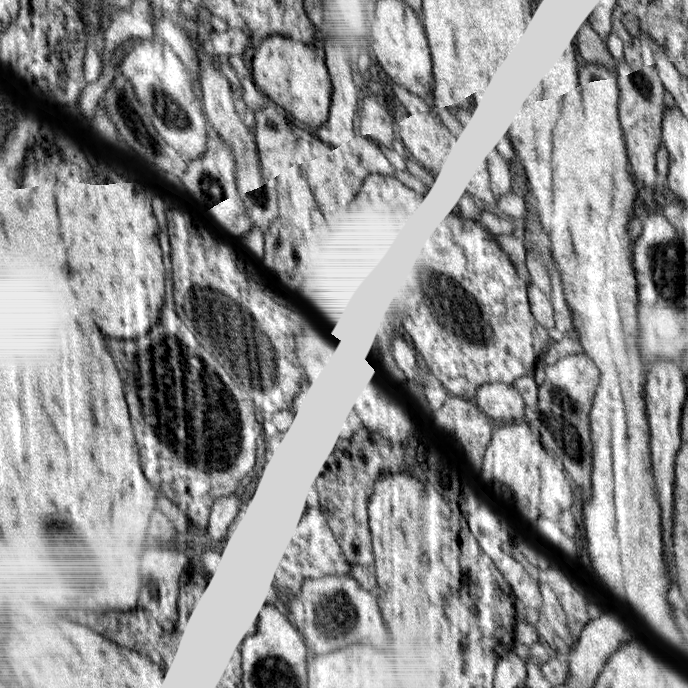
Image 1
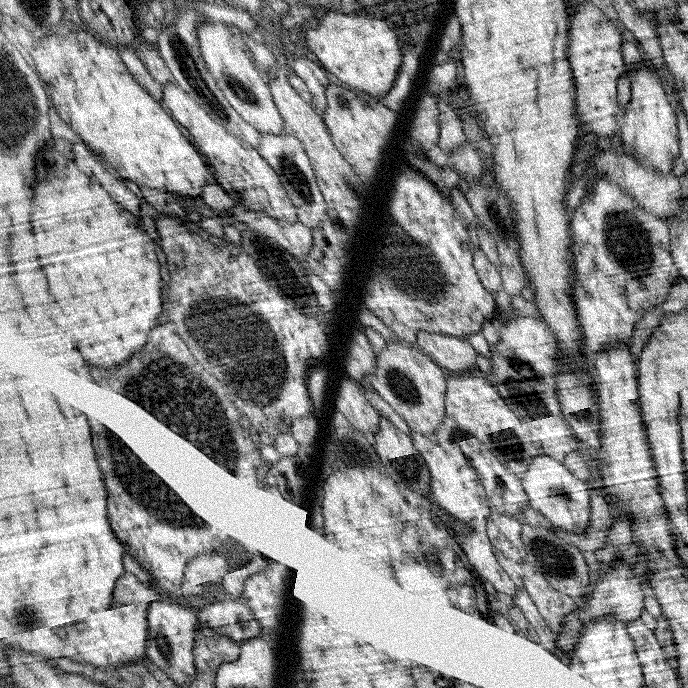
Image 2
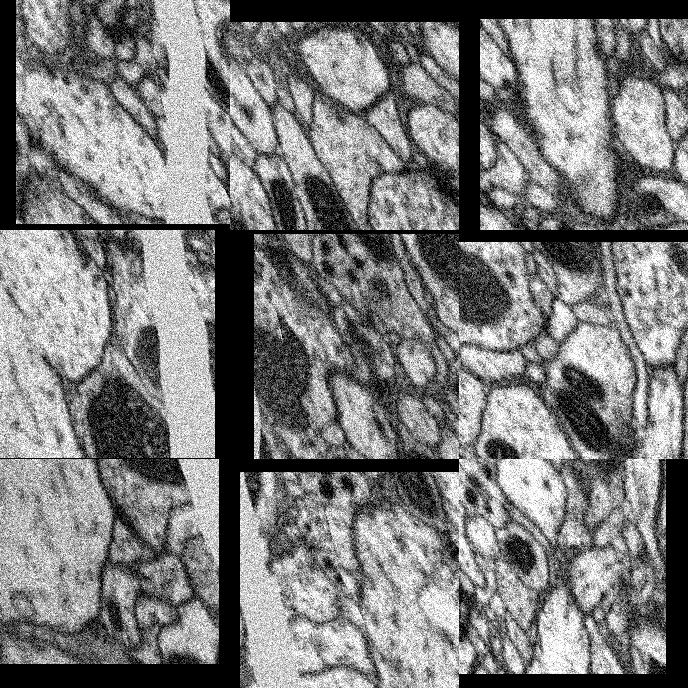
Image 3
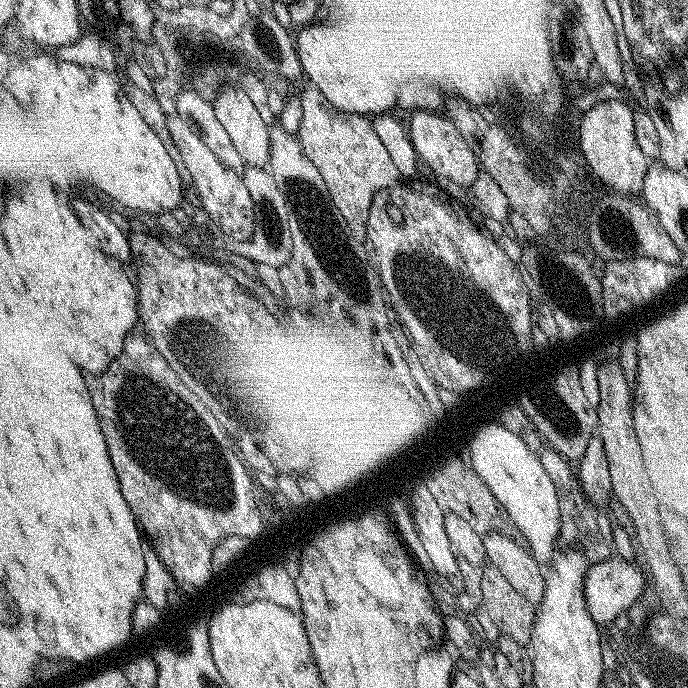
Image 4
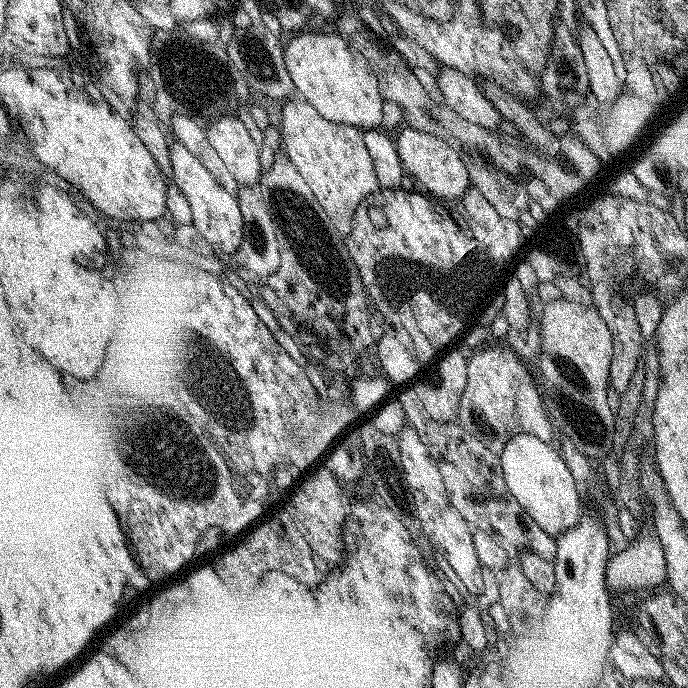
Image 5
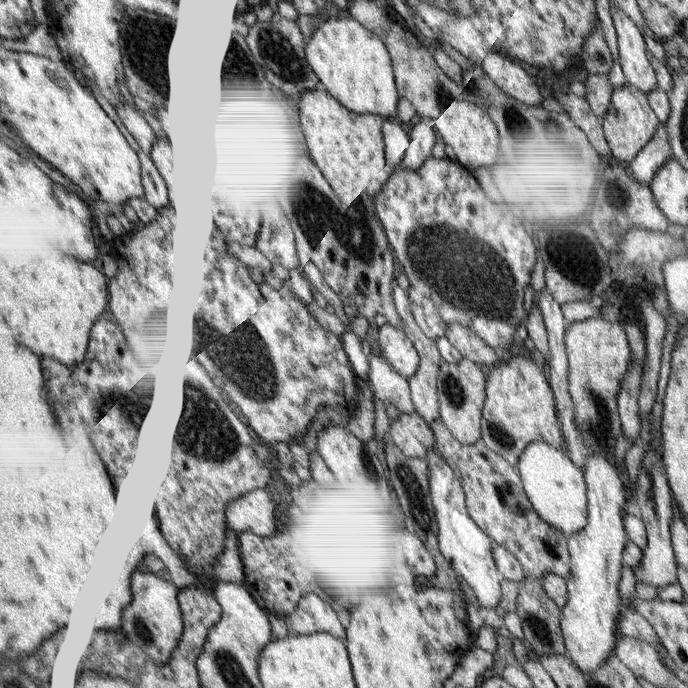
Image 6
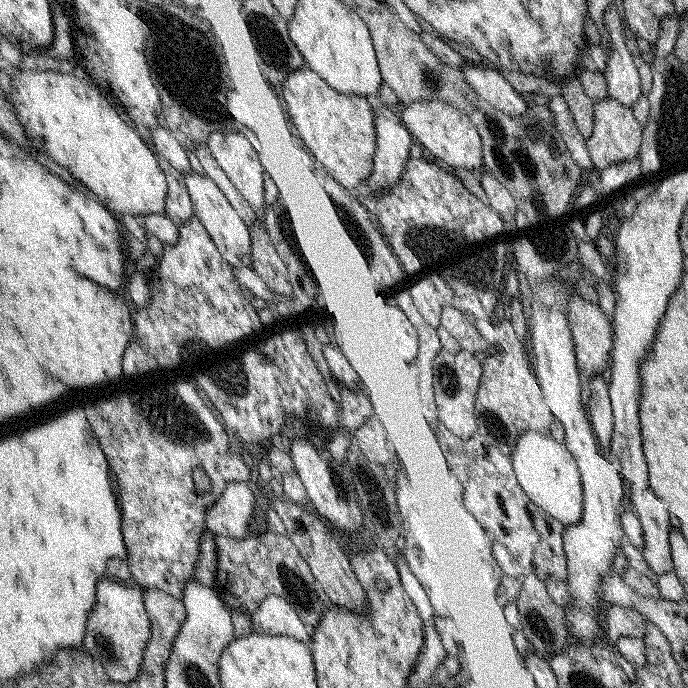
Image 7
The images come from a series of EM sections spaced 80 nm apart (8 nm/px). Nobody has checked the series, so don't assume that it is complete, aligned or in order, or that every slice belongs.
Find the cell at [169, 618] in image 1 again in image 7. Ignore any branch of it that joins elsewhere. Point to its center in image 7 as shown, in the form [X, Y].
[118, 631]

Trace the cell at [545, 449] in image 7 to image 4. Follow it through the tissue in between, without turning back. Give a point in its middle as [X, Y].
[510, 471]

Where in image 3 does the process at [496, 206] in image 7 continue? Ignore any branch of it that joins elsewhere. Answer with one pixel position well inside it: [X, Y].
[509, 175]

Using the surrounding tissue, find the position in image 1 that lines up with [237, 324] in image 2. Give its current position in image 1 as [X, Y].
[221, 308]

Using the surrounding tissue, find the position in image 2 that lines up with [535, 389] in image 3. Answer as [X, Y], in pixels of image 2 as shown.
[489, 376]

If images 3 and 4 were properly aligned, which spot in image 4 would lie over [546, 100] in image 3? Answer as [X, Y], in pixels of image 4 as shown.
[523, 114]

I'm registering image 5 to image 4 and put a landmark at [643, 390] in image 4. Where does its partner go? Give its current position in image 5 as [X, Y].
[666, 396]

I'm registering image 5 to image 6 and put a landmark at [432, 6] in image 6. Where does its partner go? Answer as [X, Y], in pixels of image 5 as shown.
[408, 14]

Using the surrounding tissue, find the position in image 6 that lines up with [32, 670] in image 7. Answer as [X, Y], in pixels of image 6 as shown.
[43, 651]

